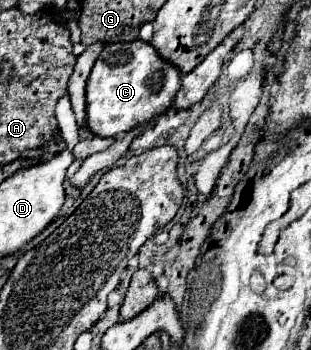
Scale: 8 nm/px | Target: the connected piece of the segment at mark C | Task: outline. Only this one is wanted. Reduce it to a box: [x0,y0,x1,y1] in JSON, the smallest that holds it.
[86,40,178,138]

